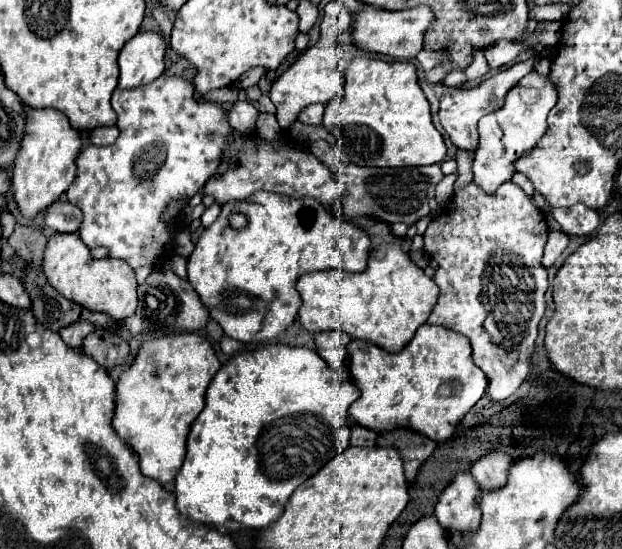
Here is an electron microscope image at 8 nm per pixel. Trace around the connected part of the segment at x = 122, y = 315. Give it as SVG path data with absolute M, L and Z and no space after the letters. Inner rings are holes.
M58 232L48 238L46 250L44 250L44 274L48 282L64 294L68 300L94 310L94 312L106 312L110 318L122 322L126 320L138 304L136 296L136 276L134 270L124 262L116 258L92 258L90 248L82 242L80 234L66 234Z

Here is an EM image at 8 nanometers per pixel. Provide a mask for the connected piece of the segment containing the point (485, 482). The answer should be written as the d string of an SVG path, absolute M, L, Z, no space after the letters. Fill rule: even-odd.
M496 450L476 460L476 464L470 468L470 474L476 478L476 484L480 486L480 490L492 492L506 486L510 464L512 464L512 458Z

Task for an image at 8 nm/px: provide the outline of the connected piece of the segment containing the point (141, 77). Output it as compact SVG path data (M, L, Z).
M140 30L132 40L124 44L118 56L120 88L142 86L156 80L164 72L166 42L160 32Z

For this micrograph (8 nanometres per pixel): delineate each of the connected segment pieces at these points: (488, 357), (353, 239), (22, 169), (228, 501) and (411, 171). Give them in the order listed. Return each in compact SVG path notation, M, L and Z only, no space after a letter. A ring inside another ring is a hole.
M474 182L454 192L454 200L448 210L436 216L424 232L424 250L438 268L434 280L440 286L438 306L430 314L428 322L446 326L470 338L474 350L474 362L486 372L488 388L486 396L490 402L502 402L512 396L528 376L530 358L534 352L534 342L538 336L538 322L546 312L544 294L548 290L548 272L542 266L542 250L548 238L548 226L542 210L538 210L532 200L514 182L506 182L494 194L484 194ZM486 312L492 314L494 324L506 330L506 342L492 342L490 332L484 326Z
M254 192L246 200L230 200L222 206L220 216L208 226L194 252L188 256L188 282L198 292L202 304L210 316L222 326L224 334L240 342L266 342L284 332L298 314L300 296L296 292L296 280L304 272L344 268L348 272L362 272L370 254L368 234L328 212L314 198L292 198L274 192Z
M24 106L24 114L26 124L20 142L20 152L14 162L12 188L20 212L26 218L34 218L36 214L42 214L46 206L56 202L72 184L76 176L76 156L82 148L82 138L80 132L70 126L68 118L54 108L36 110Z
M268 344L260 350L244 352L240 356L230 358L212 378L208 392L206 392L206 406L192 424L192 430L188 436L188 454L174 478L178 512L188 516L196 524L208 524L208 526L227 530L230 533L249 528L260 530L260 528L272 524L284 512L284 504L288 502L290 494L298 488L298 482L302 482L304 478L310 478L312 458L314 458L314 472L318 472L330 458L334 458L336 454L346 450L346 446L350 444L348 442L348 408L354 400L358 400L358 396L360 396L360 390L356 388L356 384L348 372L332 370L314 350L310 350L306 346L292 348L292 346L284 346L284 344Z
M348 164L342 174L334 174L334 178L344 186L342 206L346 218L354 216L376 216L382 222L394 224L414 224L416 220L430 214L428 202L434 198L436 184L444 178L438 164L432 166L414 166L414 168L368 168Z

